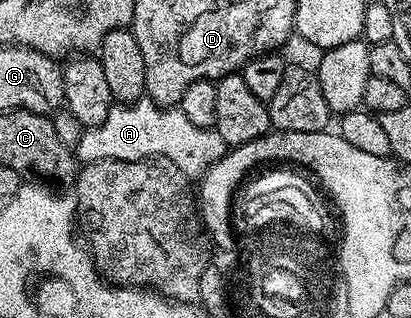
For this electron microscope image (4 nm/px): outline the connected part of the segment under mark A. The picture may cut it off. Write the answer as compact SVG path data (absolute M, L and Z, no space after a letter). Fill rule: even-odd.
M142 98L135 103L116 103L109 110L109 118L105 118L105 122L101 122L101 126L84 131L77 149L77 156L83 164L92 164L98 160L154 160L158 158L160 160L173 162L173 166L177 166L188 178L199 178L202 177L203 173L206 172L208 168L212 168L228 150L229 145L225 142L225 138L221 138L221 134L217 134L214 127L202 128L201 126L193 126L193 122L189 122L189 118L185 118L185 114L179 111L178 107L172 106L168 109L160 108L159 105L154 104L152 100Z

